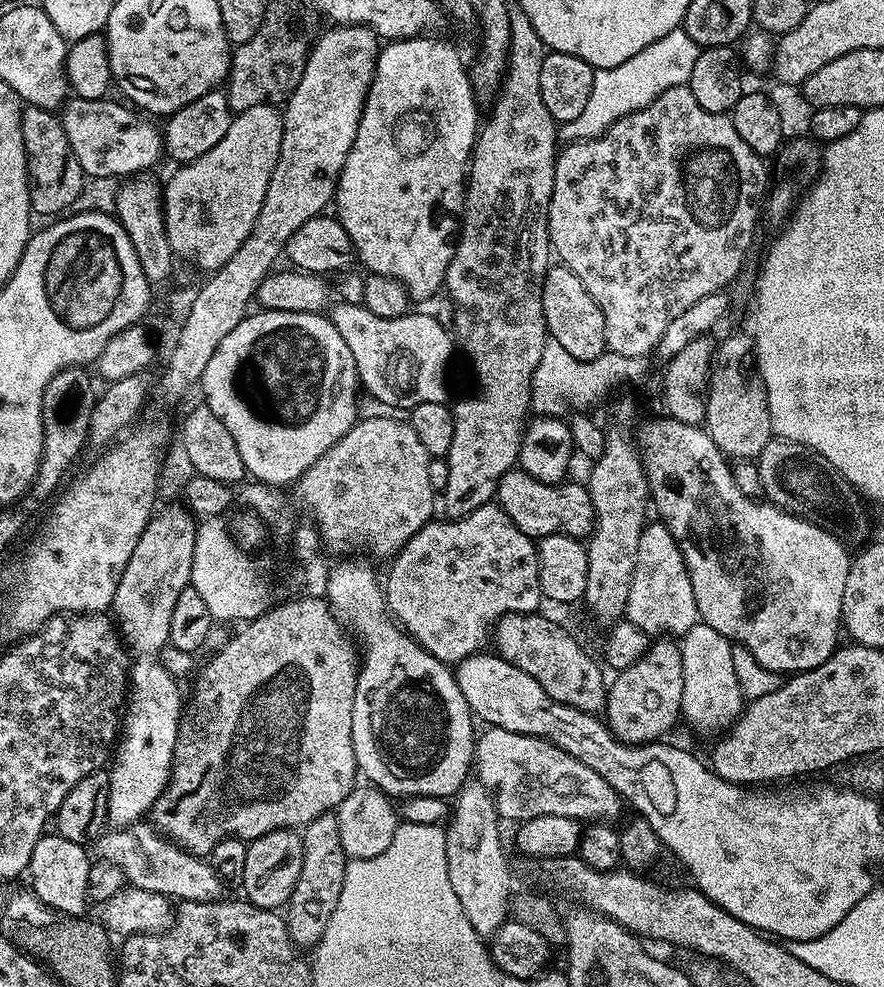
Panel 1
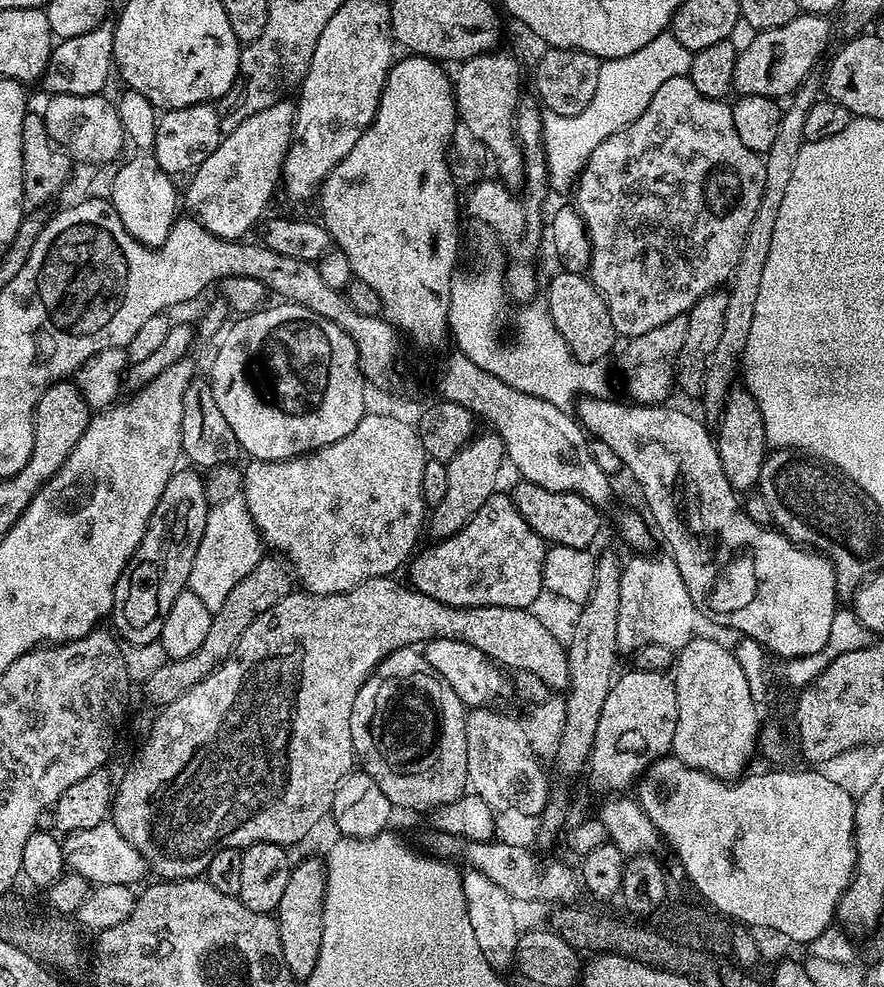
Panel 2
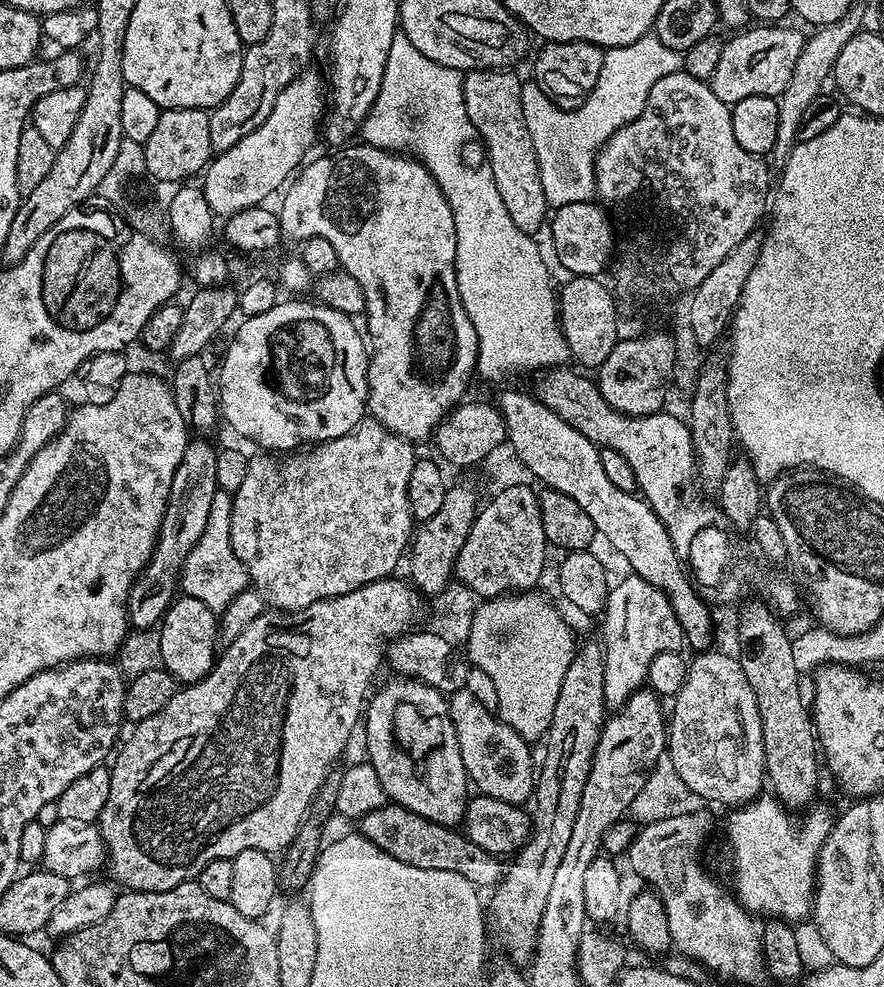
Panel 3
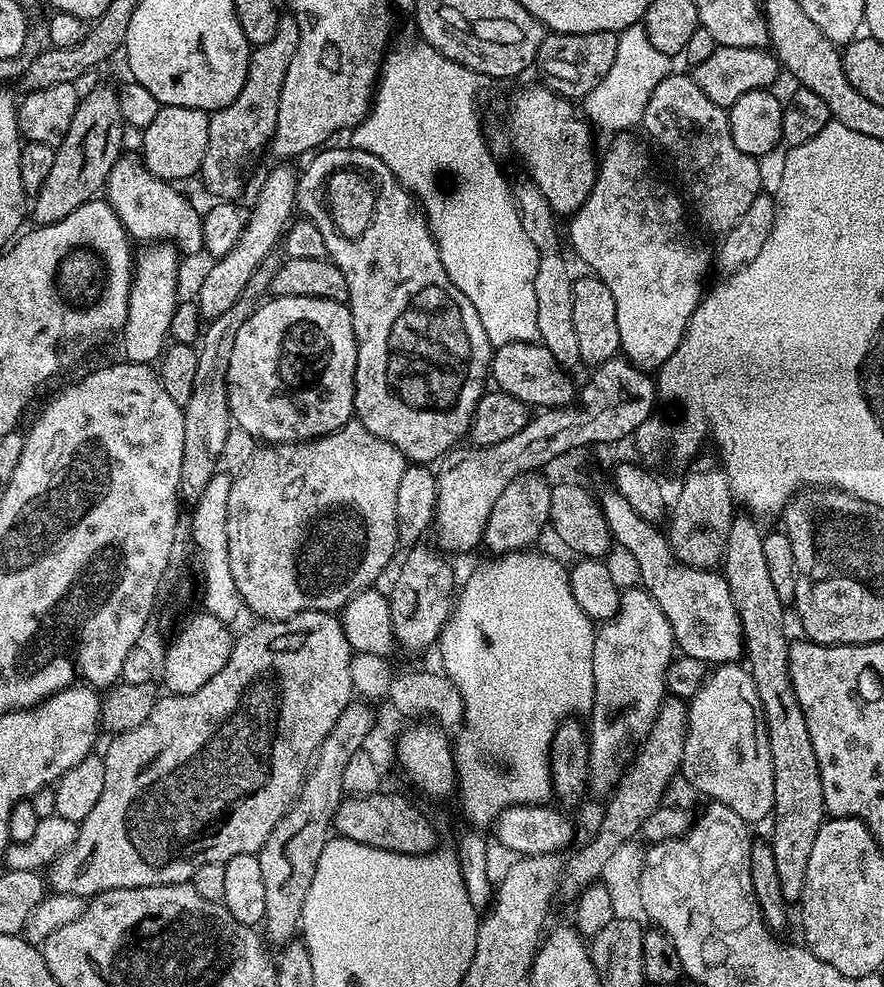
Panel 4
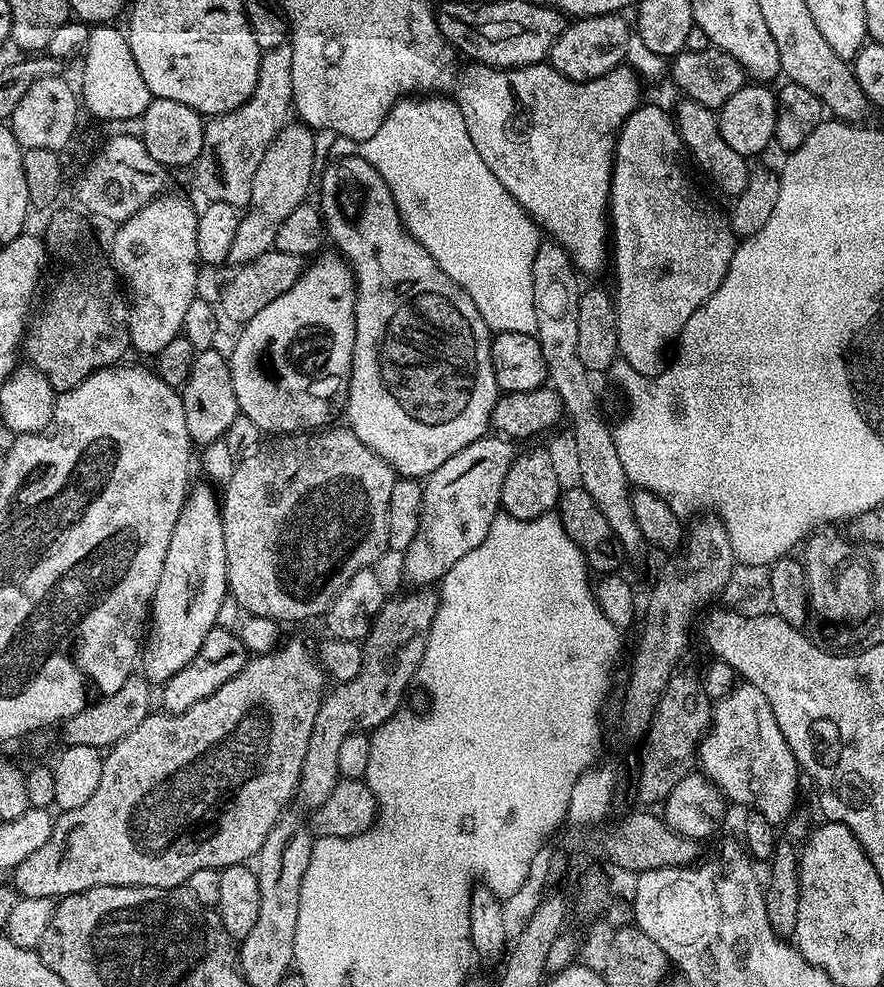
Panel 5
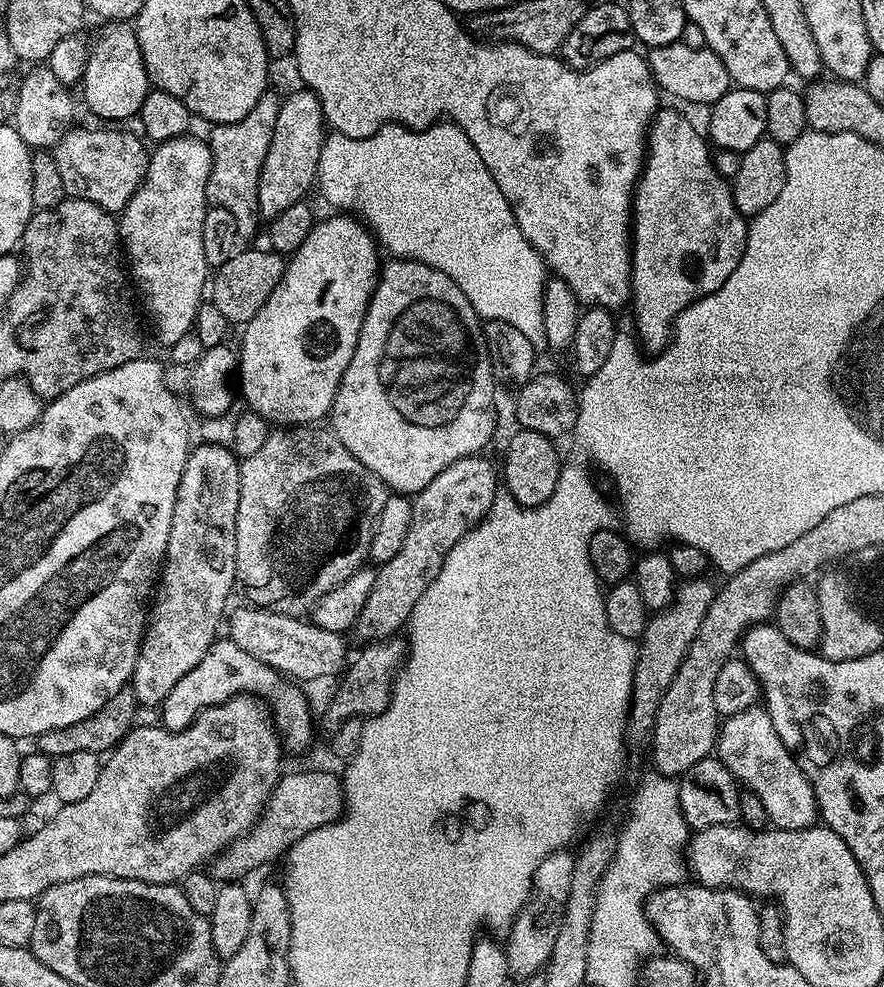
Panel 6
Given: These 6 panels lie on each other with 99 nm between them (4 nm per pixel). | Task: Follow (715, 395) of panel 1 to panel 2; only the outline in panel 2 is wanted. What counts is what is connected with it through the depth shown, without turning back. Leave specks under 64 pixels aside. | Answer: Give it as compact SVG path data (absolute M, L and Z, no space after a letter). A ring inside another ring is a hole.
M733 387L726 398L724 409L719 414L718 423L720 425L714 428L714 439L722 470L726 474L726 482L730 482L737 494L751 493L760 483L764 457L770 445L764 437L764 419L760 407L756 405L755 398L748 393L747 388Z

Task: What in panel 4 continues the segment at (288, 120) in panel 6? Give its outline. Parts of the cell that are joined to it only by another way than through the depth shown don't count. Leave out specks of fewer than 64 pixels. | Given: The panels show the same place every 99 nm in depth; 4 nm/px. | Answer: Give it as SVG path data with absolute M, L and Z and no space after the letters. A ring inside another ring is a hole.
M272 168L268 172L268 177L261 182L256 205L251 205L246 230L242 230L242 238L238 238L234 250L230 250L230 254L219 257L213 263L216 265L200 280L200 293L194 296L194 303L200 309L201 317L205 321L218 318L218 314L226 314L226 310L230 310L230 306L234 306L234 302L238 302L238 298L246 290L246 282L250 282L254 270L258 270L260 263L277 251L297 211L297 179L297 169Z

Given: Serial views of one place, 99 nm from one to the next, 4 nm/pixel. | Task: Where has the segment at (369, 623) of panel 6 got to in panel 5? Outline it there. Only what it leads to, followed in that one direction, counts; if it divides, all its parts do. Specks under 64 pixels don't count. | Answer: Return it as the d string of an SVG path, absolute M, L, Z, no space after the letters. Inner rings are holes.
M489 434L478 442L470 442L466 450L458 450L454 458L446 458L438 470L427 476L423 481L418 534L414 534L414 542L402 553L404 576L412 583L409 585L432 586L443 580L458 558L466 558L490 534L490 522L501 511L502 482L506 482L506 474L517 455L513 441Z

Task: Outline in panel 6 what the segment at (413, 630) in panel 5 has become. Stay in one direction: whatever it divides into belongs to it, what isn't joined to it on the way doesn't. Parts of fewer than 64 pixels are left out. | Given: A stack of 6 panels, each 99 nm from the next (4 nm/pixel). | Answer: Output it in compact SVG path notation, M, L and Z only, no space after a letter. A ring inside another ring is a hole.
M389 638L386 640L373 640L363 645L360 653L351 657L350 663L345 667L339 677L340 685L324 712L324 720L329 729L335 730L338 725L353 718L367 718L382 714L392 697L392 683L406 660L406 644L403 639Z

